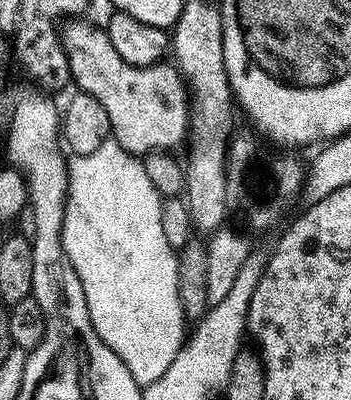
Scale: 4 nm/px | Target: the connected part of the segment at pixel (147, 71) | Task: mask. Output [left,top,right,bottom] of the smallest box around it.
[60,17,190,157]

